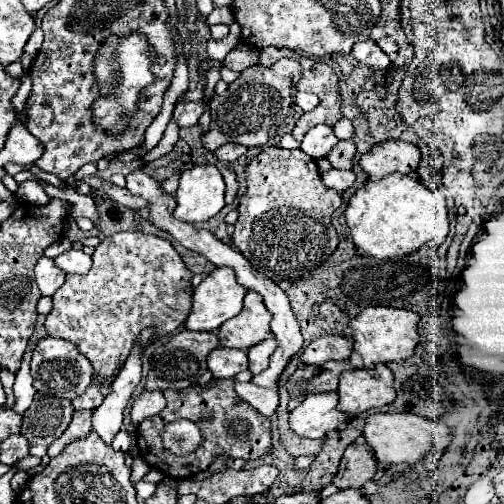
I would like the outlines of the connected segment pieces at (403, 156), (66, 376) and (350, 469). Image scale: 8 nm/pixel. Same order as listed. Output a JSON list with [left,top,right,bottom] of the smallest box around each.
[[361,140,421,178],[31,338,93,400],[333,442,379,490]]

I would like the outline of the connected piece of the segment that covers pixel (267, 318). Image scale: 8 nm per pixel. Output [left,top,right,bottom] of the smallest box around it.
[217,290,271,350]

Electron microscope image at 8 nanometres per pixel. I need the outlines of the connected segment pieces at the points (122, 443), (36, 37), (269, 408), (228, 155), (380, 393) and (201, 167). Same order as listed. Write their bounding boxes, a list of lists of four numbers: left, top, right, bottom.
[[112,429,131,452],[24,28,43,56],[235,384,279,416],[215,144,247,162],[339,364,395,416],[175,164,225,222]]

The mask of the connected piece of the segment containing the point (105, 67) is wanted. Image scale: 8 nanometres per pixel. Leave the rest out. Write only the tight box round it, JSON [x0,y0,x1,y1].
[93,34,155,130]

